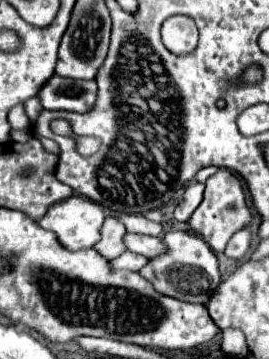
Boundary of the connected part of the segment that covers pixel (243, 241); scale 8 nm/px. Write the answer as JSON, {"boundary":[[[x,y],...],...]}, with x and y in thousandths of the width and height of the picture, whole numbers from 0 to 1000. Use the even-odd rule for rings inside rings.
{"boundary":[[[888,641],[844,680],[844,696],[836,708],[866,724],[896,724],[918,702],[926,702],[926,685],[933,685],[933,641]]]}

